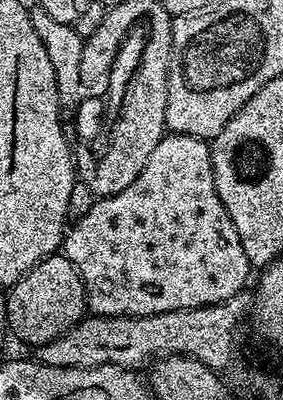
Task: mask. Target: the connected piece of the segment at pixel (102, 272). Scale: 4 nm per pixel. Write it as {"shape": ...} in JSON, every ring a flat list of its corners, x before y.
{"shape":[[168,133,164,136,157,144,157,148,153,148,145,168,141,168,141,176,137,176,137,180,133,180,133,184,129,184,125,192,117,192,108,198,96,200,93,208,89,208,89,213,74,219,73,225,66,231,61,250,81,276,87,293,87,310,100,318,140,318,174,310,196,310,202,306,216,306,219,302,227,302,233,295,240,293,247,282,247,273,252,273,253,270,245,256,245,248,241,248,237,228,233,228,233,220,229,220,229,212,225,212,225,204,221,204,221,196,217,196,210,145,204,139,194,138,188,134]]}

